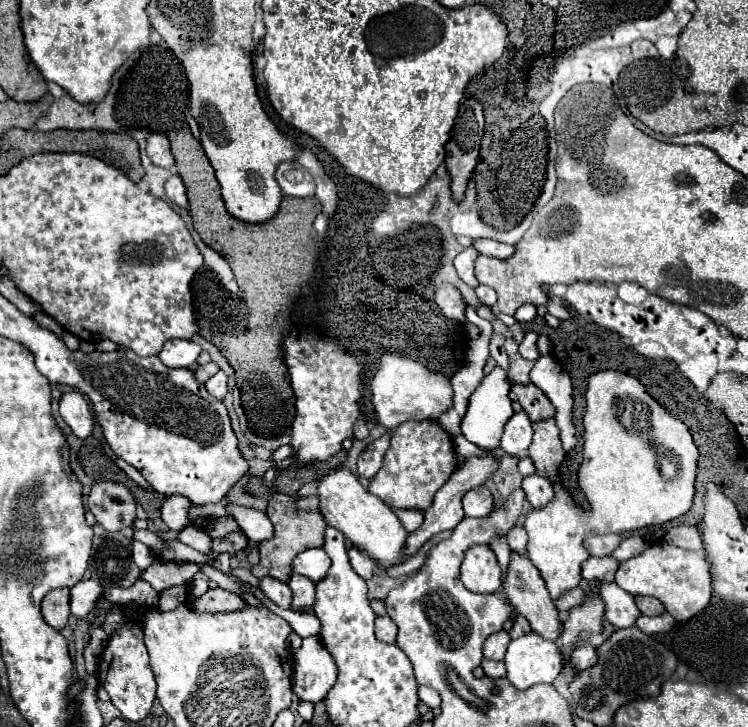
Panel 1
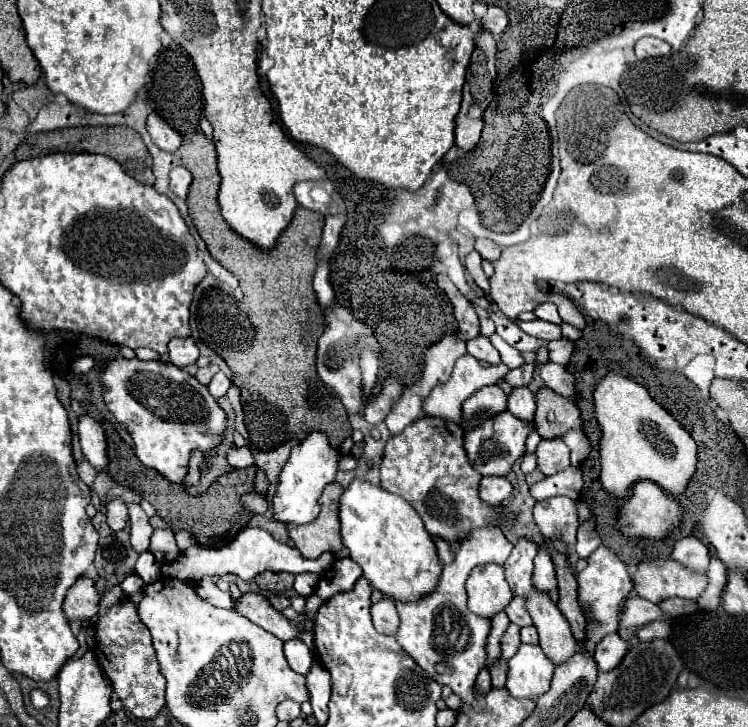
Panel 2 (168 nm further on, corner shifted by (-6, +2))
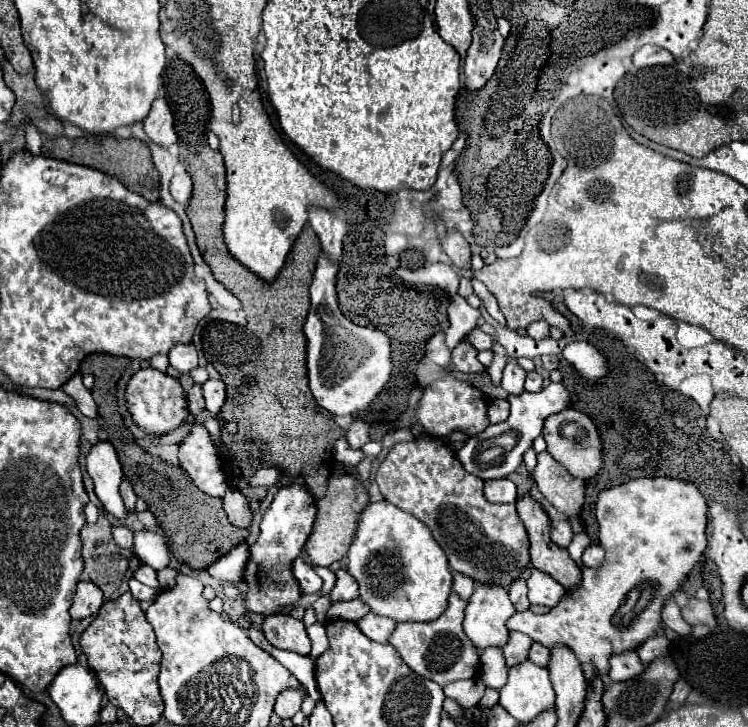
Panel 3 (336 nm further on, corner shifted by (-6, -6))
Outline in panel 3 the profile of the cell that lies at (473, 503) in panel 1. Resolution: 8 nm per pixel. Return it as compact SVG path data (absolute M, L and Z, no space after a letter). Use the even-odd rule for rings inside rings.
M508 478L502 480L486 480L484 496L494 504L508 504L516 500L516 486Z

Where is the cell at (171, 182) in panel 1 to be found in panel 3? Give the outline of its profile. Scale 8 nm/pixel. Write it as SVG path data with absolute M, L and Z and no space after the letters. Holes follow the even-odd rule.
M188 172L176 174L176 176L172 178L170 192L172 192L174 200L178 200L180 204L188 204L190 196L192 196L192 178L190 178L190 174L188 174Z

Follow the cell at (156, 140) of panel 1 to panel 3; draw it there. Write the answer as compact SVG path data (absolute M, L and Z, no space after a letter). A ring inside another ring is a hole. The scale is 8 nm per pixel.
M164 96L154 100L152 110L144 120L144 130L160 146L172 146L178 140L174 132L174 116Z

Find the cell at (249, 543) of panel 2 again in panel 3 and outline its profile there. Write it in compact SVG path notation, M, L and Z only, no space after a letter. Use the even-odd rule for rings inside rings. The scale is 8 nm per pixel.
M240 544L238 548L230 550L230 554L222 556L218 562L214 562L212 566L208 566L206 570L210 572L210 576L214 576L214 578L218 578L218 580L240 582L248 558L250 558L248 544Z

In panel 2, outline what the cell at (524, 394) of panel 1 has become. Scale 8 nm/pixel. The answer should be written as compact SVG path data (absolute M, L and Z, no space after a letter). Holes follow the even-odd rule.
M546 386L536 392L536 406L534 426L542 438L556 438L570 428L582 426L578 406L566 398L558 398L558 394Z

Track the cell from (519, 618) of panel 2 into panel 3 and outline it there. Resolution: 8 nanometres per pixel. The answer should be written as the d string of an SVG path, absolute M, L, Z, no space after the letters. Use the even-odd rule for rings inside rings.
M646 476L600 492L596 502L596 518L600 524L598 540L606 552L600 568L583 566L580 584L572 592L564 594L556 608L546 614L534 614L530 610L516 612L508 620L508 628L528 634L546 648L554 648L558 644L568 646L580 660L588 682L598 676L602 678L604 686L608 686L610 658L626 650L636 650L648 638L656 636L662 626L662 606L674 596L690 570L702 562L706 550L706 512L708 504L698 486L686 480Z

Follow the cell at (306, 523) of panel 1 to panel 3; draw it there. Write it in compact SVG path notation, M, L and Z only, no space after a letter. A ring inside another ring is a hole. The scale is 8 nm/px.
M352 474L330 476L324 498L316 502L316 524L306 542L306 552L316 566L330 566L332 562L338 562L348 554L350 542L354 540L354 530L358 528L358 518L368 504L370 494L356 476Z

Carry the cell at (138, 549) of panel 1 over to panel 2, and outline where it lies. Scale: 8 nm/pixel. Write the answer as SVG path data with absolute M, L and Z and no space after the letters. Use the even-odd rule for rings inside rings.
M148 550L140 554L136 562L136 574L144 580L144 584L156 582L160 578L160 564L154 560L154 556Z

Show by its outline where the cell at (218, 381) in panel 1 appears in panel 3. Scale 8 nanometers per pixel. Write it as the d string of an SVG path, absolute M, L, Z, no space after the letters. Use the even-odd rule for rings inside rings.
M206 380L202 384L202 396L206 402L206 410L218 414L224 400L226 400L226 386L222 380Z

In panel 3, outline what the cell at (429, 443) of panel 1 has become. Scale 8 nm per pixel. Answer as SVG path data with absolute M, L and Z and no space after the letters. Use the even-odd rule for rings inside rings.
M424 434L414 438L412 442L394 444L388 456L382 460L376 472L376 484L384 498L398 506L400 510L416 516L422 524L426 524L434 536L434 540L442 546L448 556L450 568L458 574L470 576L474 582L490 584L490 586L510 586L514 578L522 578L524 570L530 566L530 540L524 524L518 518L514 504L492 504L484 498L482 480L466 470L462 470L456 454L444 446L438 438Z

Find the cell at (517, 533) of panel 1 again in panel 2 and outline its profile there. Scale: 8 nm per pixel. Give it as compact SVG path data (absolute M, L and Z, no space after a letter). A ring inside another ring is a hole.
M522 536L514 544L510 558L504 562L506 580L508 580L514 596L524 596L532 588L532 570L534 570L532 560L534 560L536 552L538 552L538 544L532 538Z

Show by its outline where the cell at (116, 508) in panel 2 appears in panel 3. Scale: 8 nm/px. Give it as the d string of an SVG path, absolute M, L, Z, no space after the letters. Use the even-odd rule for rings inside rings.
M114 526L114 542L126 550L132 550L132 530L128 526Z

